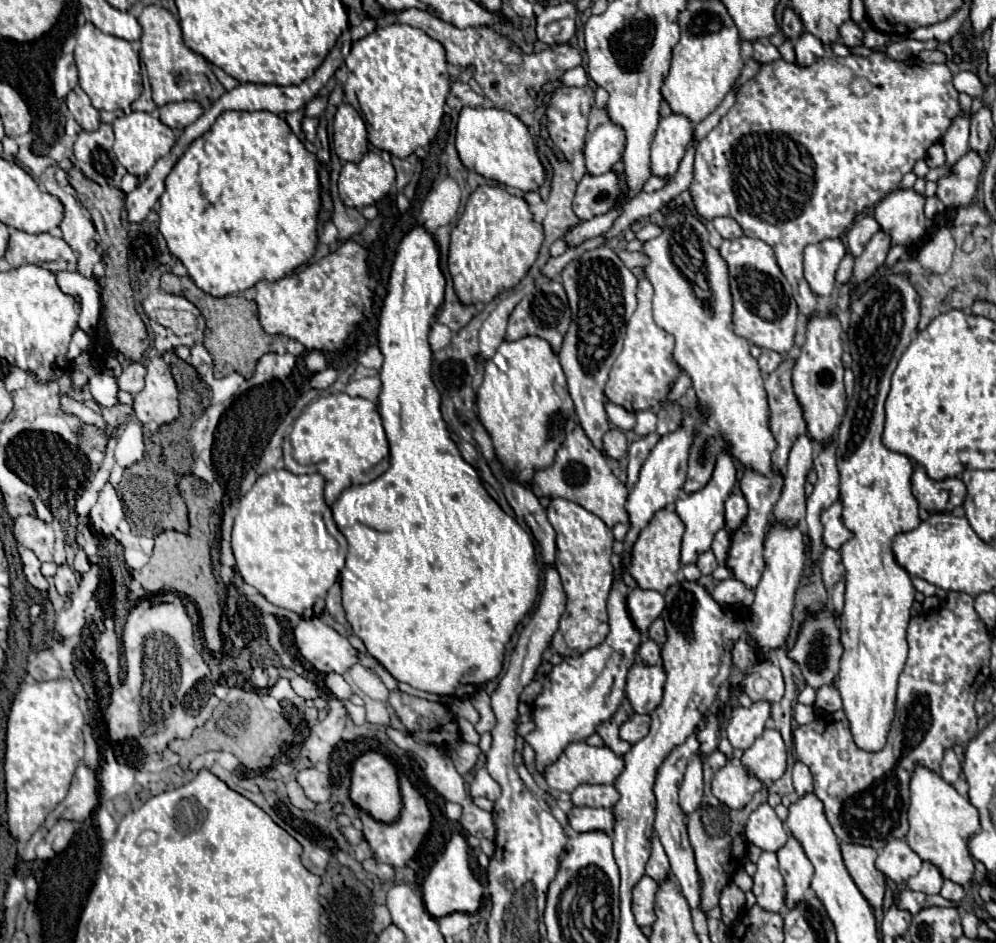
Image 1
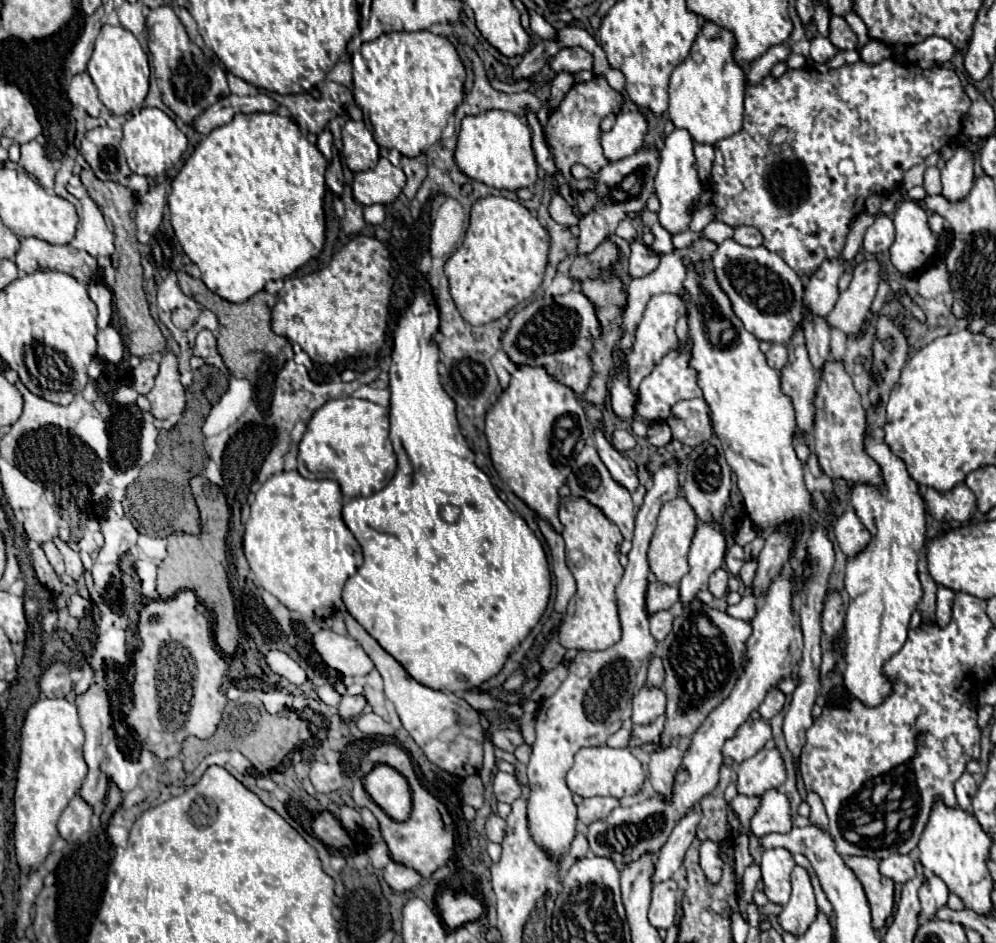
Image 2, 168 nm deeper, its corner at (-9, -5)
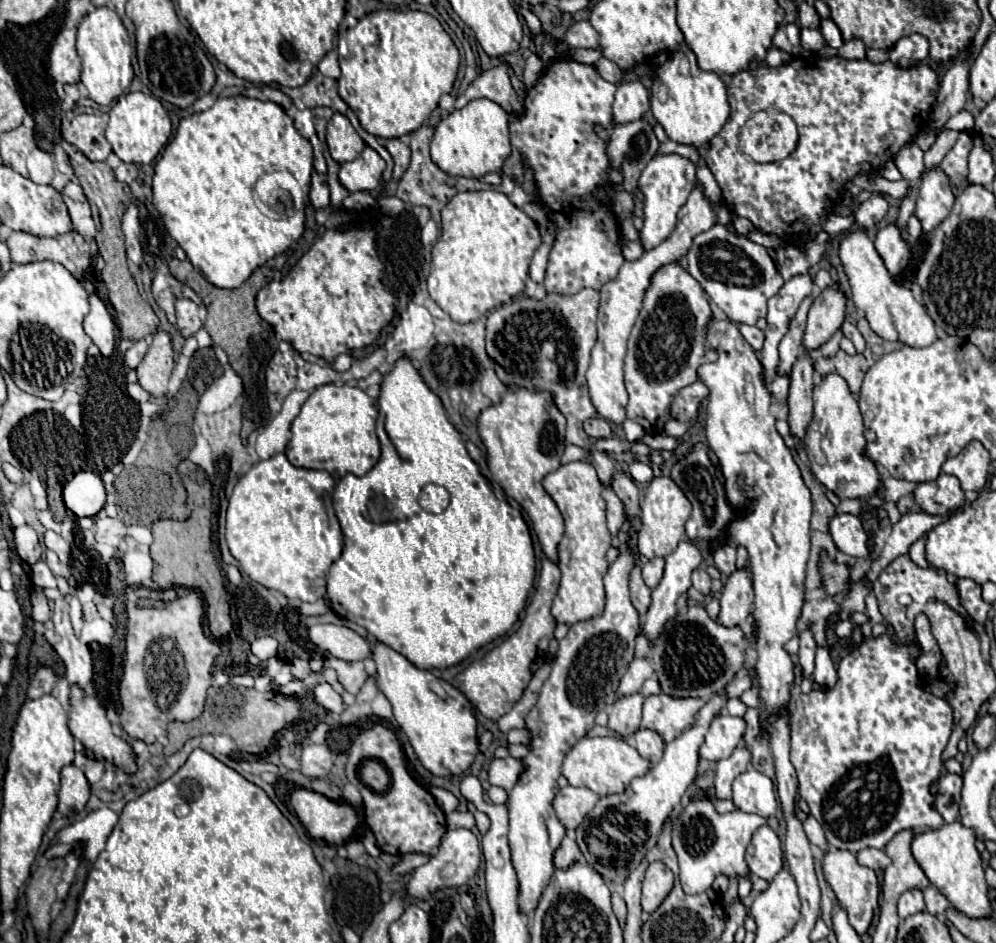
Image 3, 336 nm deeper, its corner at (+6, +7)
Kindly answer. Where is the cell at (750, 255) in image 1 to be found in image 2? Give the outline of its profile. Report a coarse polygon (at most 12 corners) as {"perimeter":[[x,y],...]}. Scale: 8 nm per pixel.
{"perimeter":[[717,246],[713,268],[747,332],[793,342],[803,280],[765,246]]}

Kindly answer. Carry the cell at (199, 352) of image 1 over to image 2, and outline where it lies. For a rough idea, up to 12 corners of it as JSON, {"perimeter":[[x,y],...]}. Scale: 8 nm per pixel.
{"perimeter":[[199,332],[193,354],[207,360],[217,354],[215,336]]}

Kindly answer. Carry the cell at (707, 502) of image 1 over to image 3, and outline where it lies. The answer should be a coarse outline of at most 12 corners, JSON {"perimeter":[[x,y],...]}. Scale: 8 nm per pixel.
{"perimeter":[[682,540],[666,556],[652,590],[642,634],[652,644],[664,624],[686,608],[698,548]]}

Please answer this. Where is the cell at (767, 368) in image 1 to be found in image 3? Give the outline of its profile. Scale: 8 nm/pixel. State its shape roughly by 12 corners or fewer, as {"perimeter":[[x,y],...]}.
{"perimeter":[[738,324],[744,340],[760,352],[764,332],[756,326]]}

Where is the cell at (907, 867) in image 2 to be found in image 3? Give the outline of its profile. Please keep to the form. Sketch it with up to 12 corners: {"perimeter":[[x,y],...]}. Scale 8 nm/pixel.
{"perimeter":[[864,848],[856,854],[858,864],[884,870],[890,864],[886,852]]}

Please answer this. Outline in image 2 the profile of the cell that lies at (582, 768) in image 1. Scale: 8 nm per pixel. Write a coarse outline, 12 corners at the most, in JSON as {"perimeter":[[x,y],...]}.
{"perimeter":[[581,748],[573,794],[633,796],[647,776],[627,748]]}

